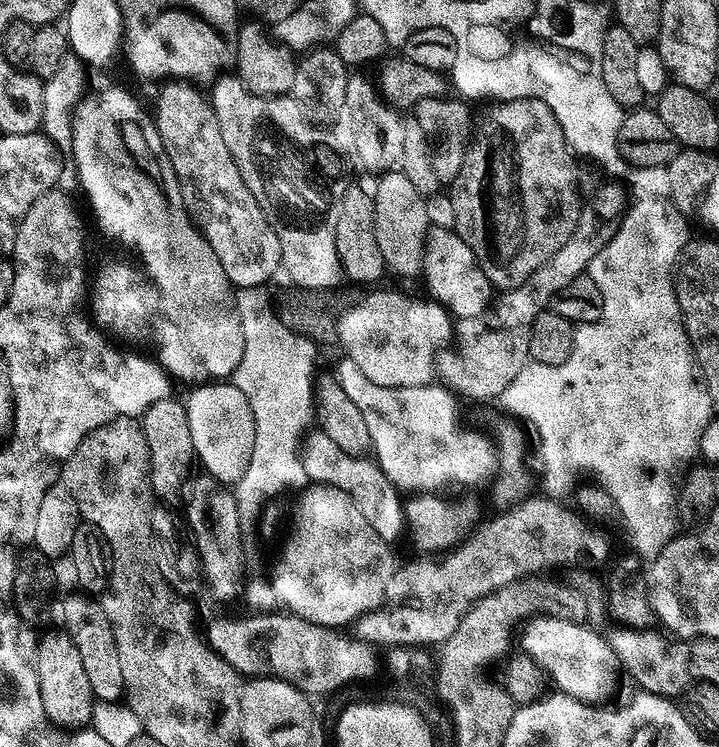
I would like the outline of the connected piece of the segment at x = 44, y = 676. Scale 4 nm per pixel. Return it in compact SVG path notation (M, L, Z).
M63 630L48 632L36 641L36 678L38 690L42 698L42 710L55 727L61 730L75 730L87 725L94 711L94 697L90 678L86 678L86 670L82 666L82 658L78 655L78 646Z

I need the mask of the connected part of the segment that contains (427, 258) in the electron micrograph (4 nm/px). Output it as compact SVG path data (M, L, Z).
M432 228L425 237L424 248L424 270L423 279L426 278L426 284L429 287L427 292L437 303L443 305L449 313L457 319L464 317L474 317L478 314L488 311L494 300L494 285L491 278L484 272L482 266L478 262L478 258L470 246L466 245L464 239L461 238L454 230L447 228Z

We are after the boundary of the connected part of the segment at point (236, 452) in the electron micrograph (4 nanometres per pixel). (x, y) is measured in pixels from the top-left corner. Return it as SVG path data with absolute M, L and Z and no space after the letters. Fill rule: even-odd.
M215 381L195 385L189 392L184 405L187 410L187 425L190 426L192 451L205 468L205 473L214 477L221 484L234 486L242 478L253 453L253 415L250 414L249 402L242 390L231 382Z

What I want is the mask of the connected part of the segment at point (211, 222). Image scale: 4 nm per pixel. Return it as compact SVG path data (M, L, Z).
M169 79L159 85L154 119L162 138L164 153L178 178L184 209L198 231L210 242L210 250L218 254L222 270L237 289L267 285L268 279L281 271L278 234L266 222L262 206L250 194L230 149L222 139L212 101L197 85L187 80Z

